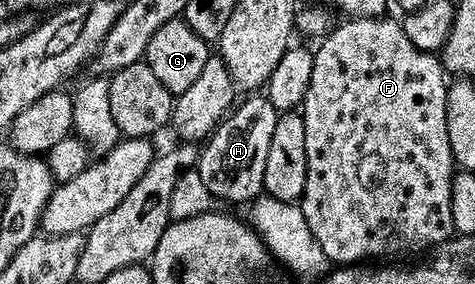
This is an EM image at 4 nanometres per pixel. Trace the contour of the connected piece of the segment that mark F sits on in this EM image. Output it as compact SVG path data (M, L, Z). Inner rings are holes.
M380 16L378 18L356 18L343 20L336 25L330 34L326 35L318 43L319 50L314 51L315 59L313 60L313 74L309 76L309 88L303 97L303 105L301 113L303 115L303 123L305 124L305 164L307 171L305 172L305 192L301 199L303 207L303 215L305 216L305 224L309 224L309 232L313 232L313 236L317 236L317 244L321 244L321 249L325 251L328 263L331 264L363 264L368 260L387 260L390 254L415 254L418 250L430 251L432 248L446 242L448 238L455 234L455 225L453 224L453 208L451 207L451 176L453 173L453 163L451 161L451 153L449 152L449 132L445 129L445 100L447 99L448 79L445 77L443 63L430 50L422 50L409 44L409 38L405 36L402 25L398 21L395 22L388 16Z

